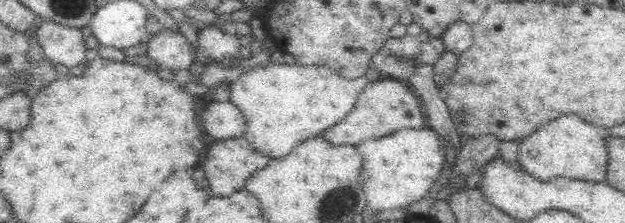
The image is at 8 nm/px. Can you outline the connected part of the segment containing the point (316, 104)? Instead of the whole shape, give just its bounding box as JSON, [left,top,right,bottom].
[229,63,382,159]

